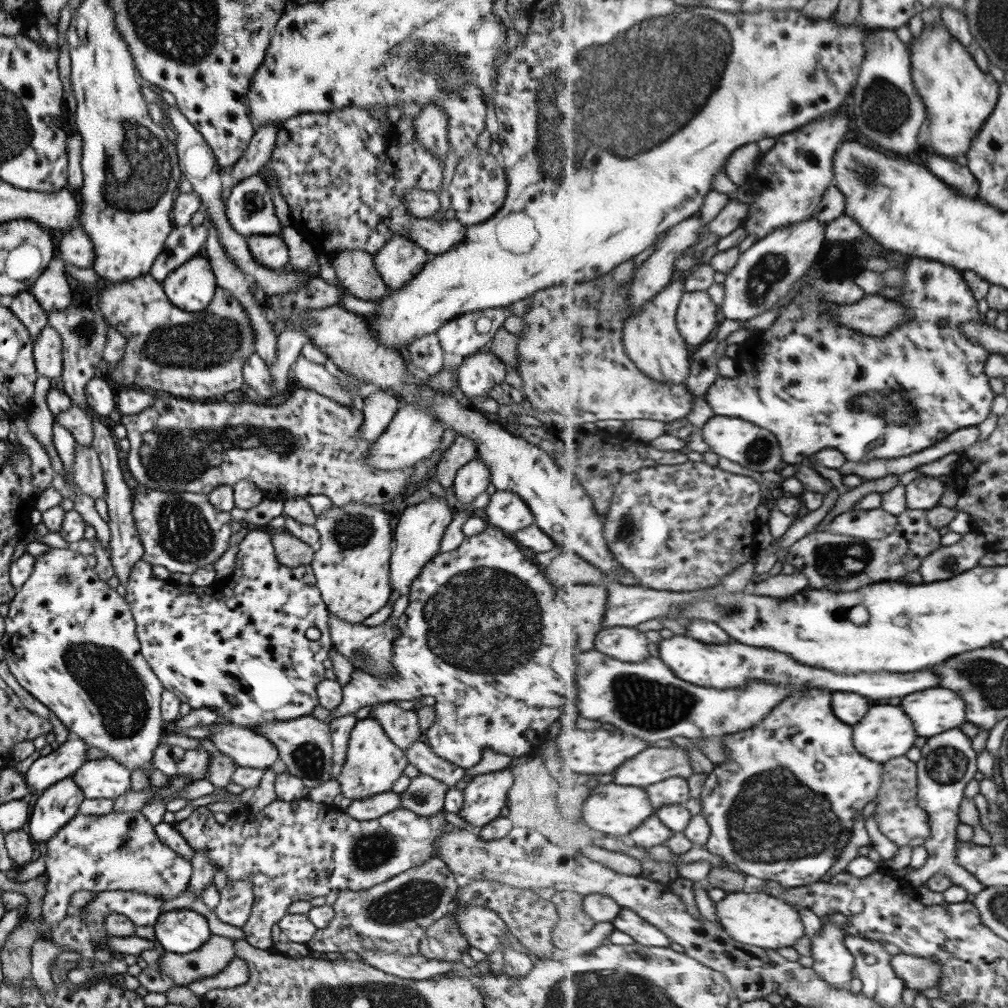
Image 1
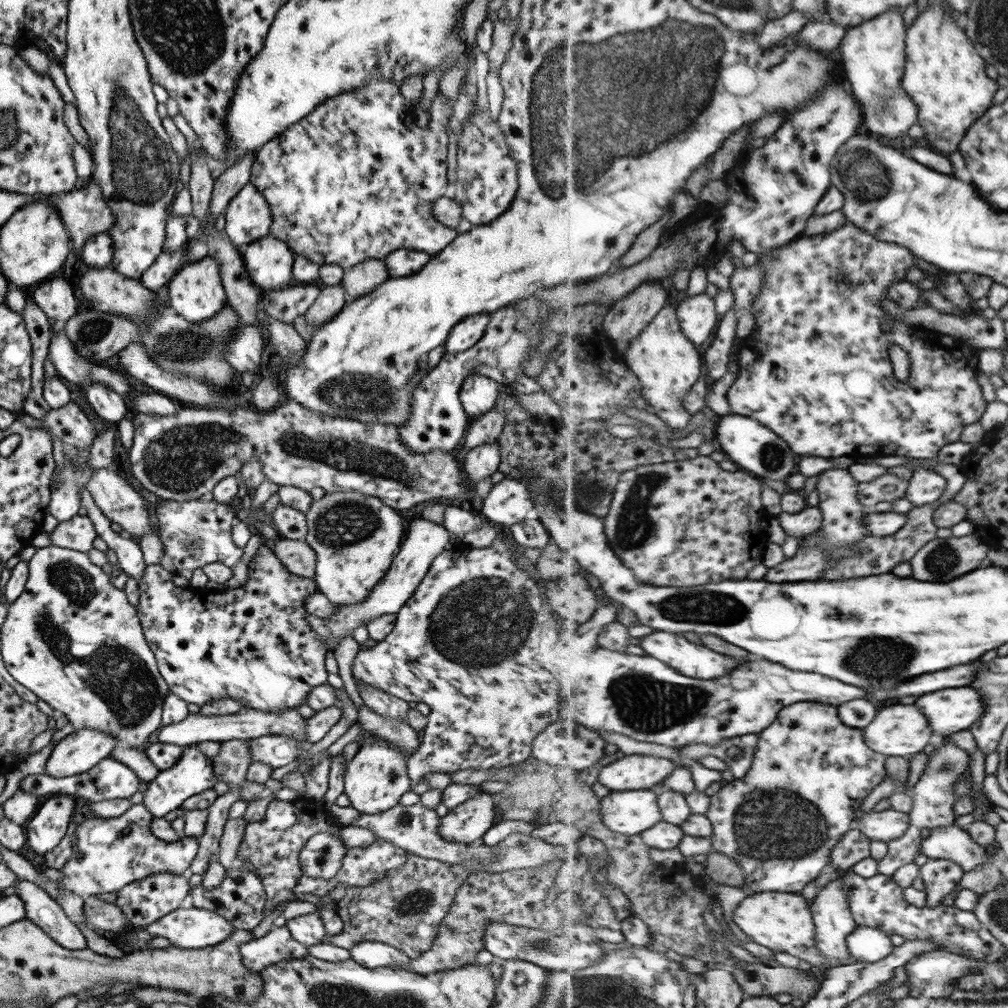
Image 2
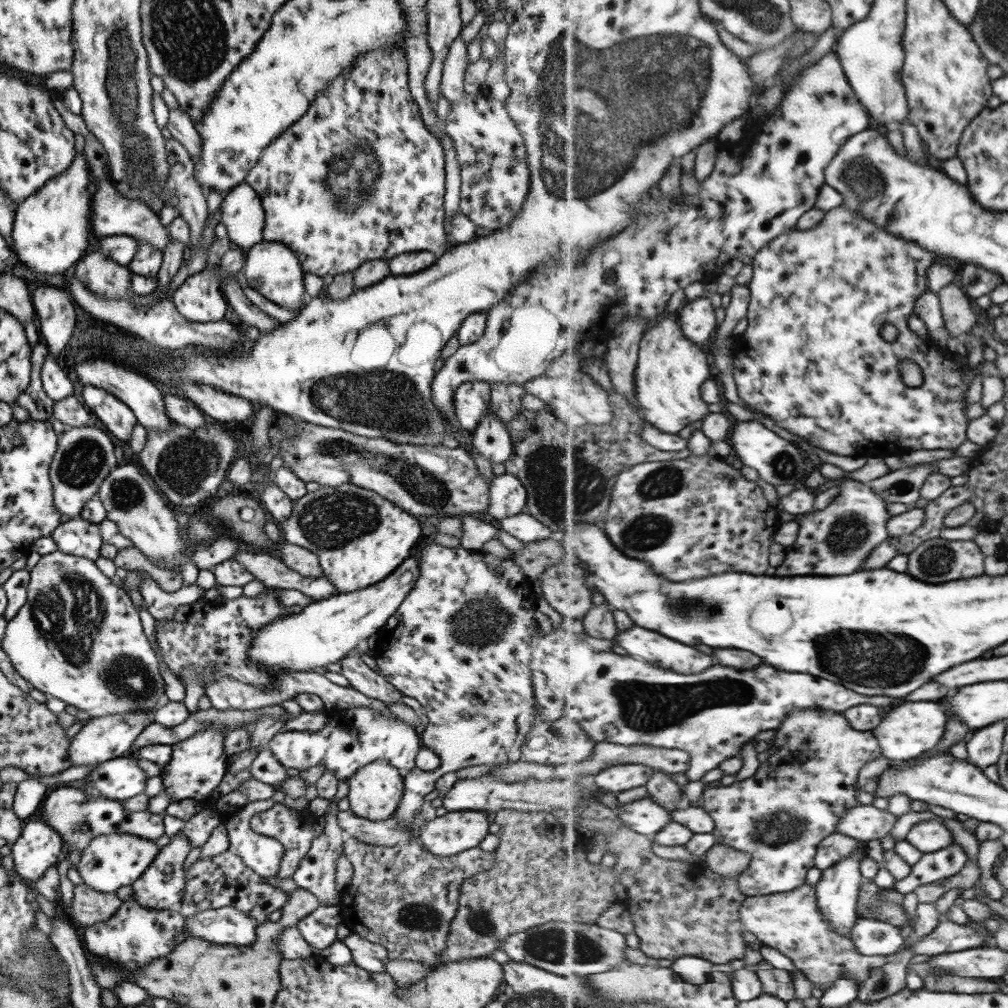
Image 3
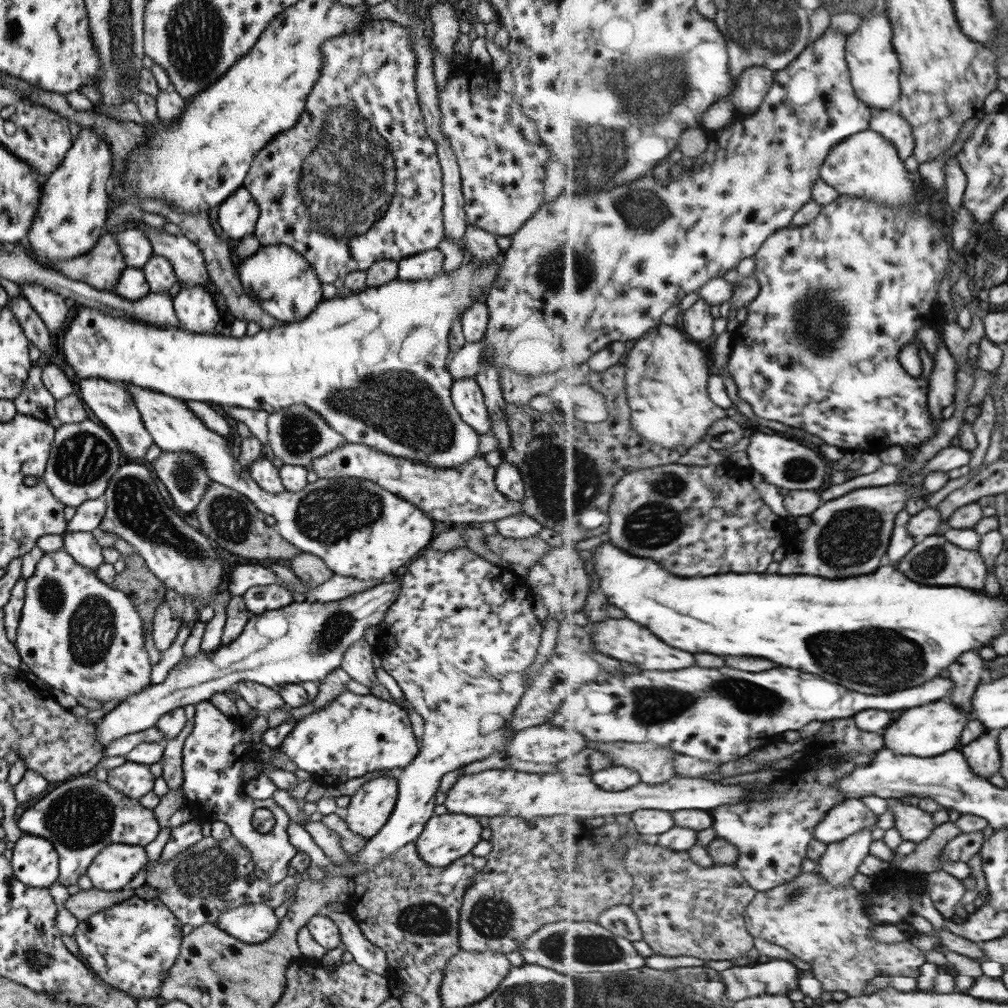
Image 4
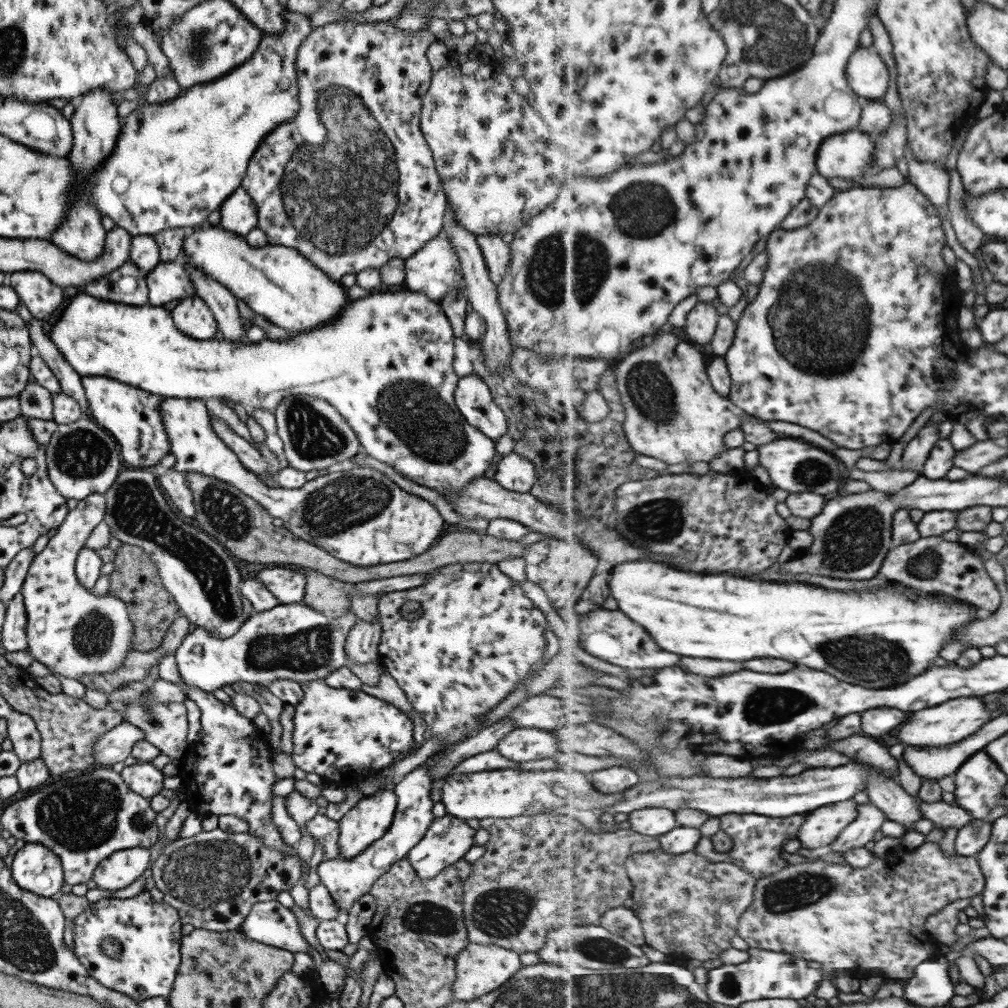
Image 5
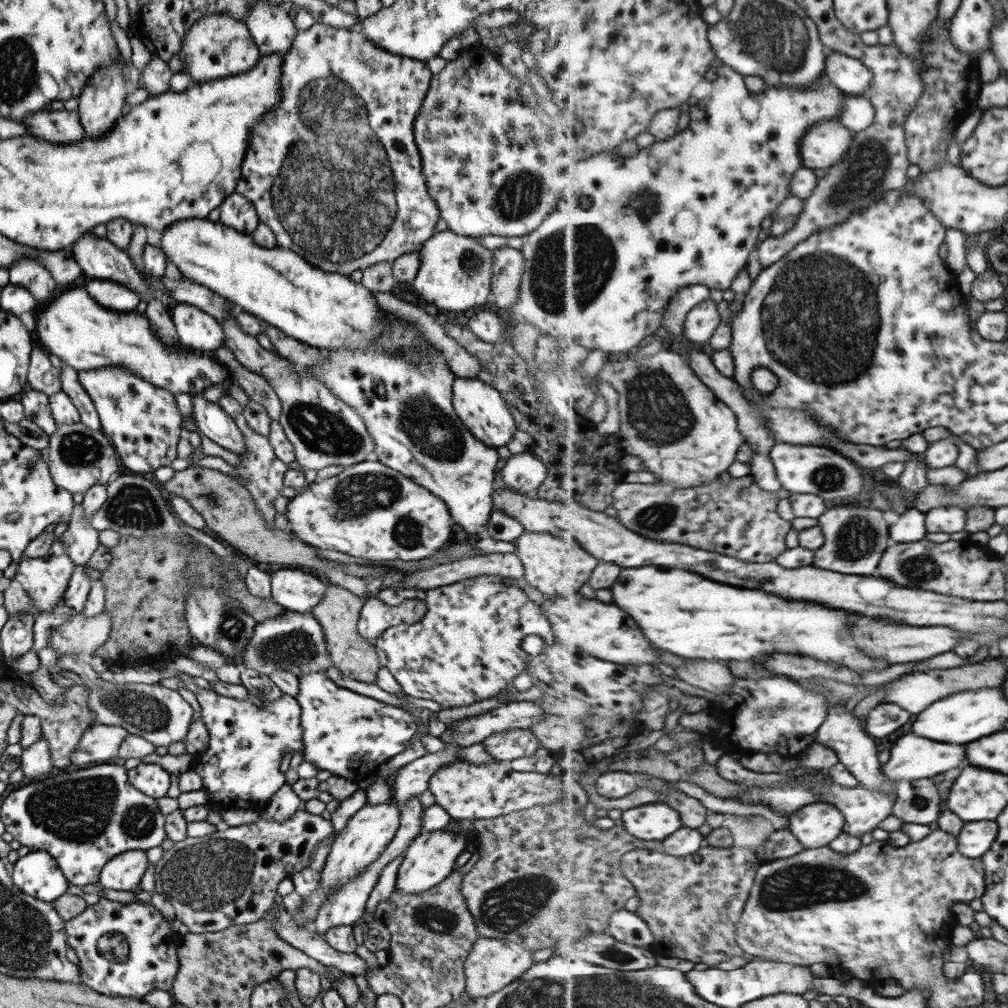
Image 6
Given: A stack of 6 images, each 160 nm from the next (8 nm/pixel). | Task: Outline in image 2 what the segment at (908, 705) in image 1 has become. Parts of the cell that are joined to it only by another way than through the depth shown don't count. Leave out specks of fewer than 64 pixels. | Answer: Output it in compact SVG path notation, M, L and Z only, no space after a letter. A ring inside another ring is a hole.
M949 688L937 694L925 694L917 700L929 718L937 740L953 733L968 732L983 716L985 703L973 688Z

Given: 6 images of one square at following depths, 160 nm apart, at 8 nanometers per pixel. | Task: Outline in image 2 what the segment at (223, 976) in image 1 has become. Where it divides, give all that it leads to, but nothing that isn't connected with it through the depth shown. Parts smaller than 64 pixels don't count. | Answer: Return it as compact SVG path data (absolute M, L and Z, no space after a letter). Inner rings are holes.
M285 925L272 926L260 938L241 944L238 951L241 964L250 972L259 972L264 966L280 960L300 959L308 953L305 945L293 940Z

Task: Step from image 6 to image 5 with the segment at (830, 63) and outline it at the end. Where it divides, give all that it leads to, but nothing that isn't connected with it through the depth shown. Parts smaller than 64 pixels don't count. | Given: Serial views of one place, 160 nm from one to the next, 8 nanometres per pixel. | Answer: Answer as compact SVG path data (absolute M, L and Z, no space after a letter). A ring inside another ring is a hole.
M872 46L859 48L848 62L848 82L863 101L875 102L885 98L891 72L884 58Z

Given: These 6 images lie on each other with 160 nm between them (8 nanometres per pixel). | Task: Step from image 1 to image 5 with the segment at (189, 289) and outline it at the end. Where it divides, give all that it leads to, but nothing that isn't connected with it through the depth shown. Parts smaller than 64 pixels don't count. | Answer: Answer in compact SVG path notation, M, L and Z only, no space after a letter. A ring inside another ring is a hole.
M198 226L194 230L187 230L180 252L183 262L191 263L196 269L203 271L206 277L211 277L222 284L235 298L247 304L254 313L291 333L311 330L325 322L332 321L332 318L352 301L346 297L345 287L339 281L325 276L297 250L281 245L267 245L265 233L257 228L253 228L243 238L219 226ZM197 296L180 298L169 307L177 331L197 340L211 340L218 337L215 319L209 307Z

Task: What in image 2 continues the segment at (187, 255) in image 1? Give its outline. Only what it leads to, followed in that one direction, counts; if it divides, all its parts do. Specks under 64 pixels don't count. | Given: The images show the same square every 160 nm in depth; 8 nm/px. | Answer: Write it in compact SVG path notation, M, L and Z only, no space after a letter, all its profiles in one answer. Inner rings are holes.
M187 244L180 246L172 253L162 250L153 261L153 264L142 272L138 279L139 282L145 288L152 291L157 290L163 284L168 284L168 280L178 270L178 266L184 262L183 257L185 256L186 249Z

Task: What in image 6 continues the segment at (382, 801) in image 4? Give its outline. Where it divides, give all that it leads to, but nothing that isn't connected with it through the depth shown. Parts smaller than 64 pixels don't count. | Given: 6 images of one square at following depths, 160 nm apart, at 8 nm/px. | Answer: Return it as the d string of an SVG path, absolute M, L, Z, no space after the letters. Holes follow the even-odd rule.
M391 799L381 804L365 803L349 818L345 826L337 831L334 836L335 840L329 846L329 853L327 853L322 866L320 887L307 898L302 898L300 908L290 913L298 925L313 930L312 922L324 896L363 872L364 868L385 850L385 846L391 842L391 838L397 830L399 824L398 811L396 804Z

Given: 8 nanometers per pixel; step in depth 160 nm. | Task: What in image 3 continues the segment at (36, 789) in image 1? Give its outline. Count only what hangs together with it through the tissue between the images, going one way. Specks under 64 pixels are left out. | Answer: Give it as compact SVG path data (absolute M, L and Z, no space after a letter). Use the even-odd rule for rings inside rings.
M153 712L122 713L87 719L79 731L69 739L66 756L72 766L94 766L98 763L128 754L133 739L147 726L154 722Z

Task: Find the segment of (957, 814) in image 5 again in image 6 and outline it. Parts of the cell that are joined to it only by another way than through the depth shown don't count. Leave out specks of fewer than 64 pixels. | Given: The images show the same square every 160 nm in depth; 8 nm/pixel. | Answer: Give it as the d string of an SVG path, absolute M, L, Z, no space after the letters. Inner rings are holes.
M931 778L897 782L896 796L894 816L903 822L937 824L945 796L939 793Z

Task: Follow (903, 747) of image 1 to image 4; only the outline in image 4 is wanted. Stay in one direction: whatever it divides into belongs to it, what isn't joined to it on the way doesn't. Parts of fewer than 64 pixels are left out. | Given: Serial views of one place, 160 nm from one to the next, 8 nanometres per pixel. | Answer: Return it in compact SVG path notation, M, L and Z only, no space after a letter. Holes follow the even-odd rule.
M931 702L913 710L907 710L901 718L897 718L887 730L885 730L885 748L891 749L899 755L913 755L916 757L936 757L959 746L959 738L969 722L969 718L957 710L951 702Z

